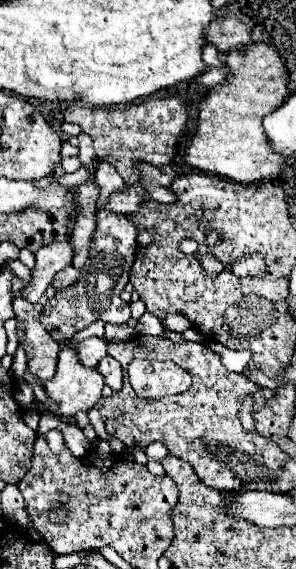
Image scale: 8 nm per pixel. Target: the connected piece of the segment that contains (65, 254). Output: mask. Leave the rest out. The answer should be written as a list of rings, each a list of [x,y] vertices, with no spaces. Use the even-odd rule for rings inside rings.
[[[66,238],[58,244],[48,244],[36,252],[36,268],[34,268],[34,280],[22,290],[24,298],[32,304],[40,300],[40,296],[46,292],[52,276],[60,272],[64,266],[72,262],[74,246],[72,238]]]

